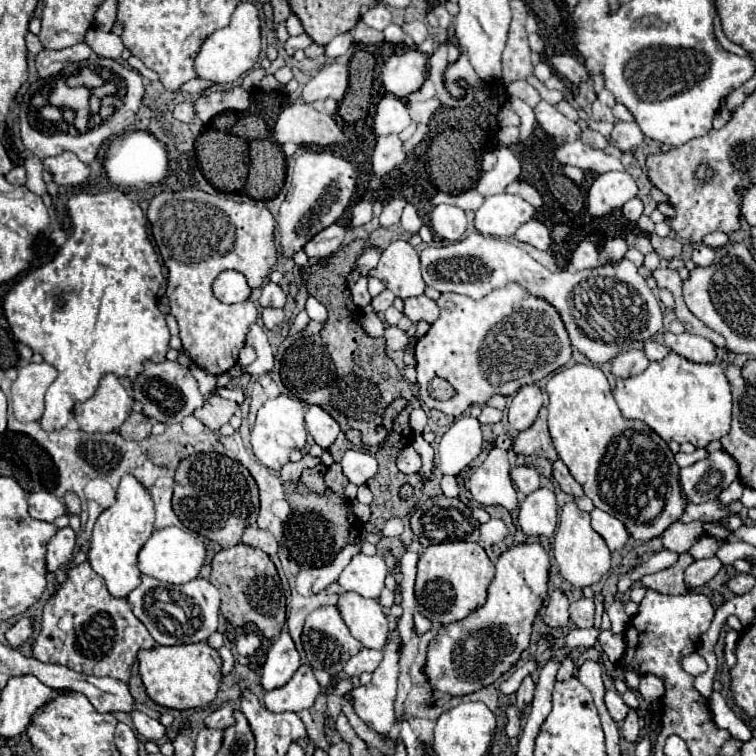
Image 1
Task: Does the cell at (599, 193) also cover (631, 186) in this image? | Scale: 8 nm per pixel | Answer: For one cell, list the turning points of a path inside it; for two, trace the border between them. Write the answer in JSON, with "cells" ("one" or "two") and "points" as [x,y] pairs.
{"cells":"one","points":[[615,193]]}

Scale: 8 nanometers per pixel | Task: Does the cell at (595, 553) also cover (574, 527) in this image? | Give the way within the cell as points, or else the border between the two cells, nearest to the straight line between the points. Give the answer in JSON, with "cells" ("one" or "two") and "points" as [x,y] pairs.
{"cells":"one","points":[[580,546]]}

